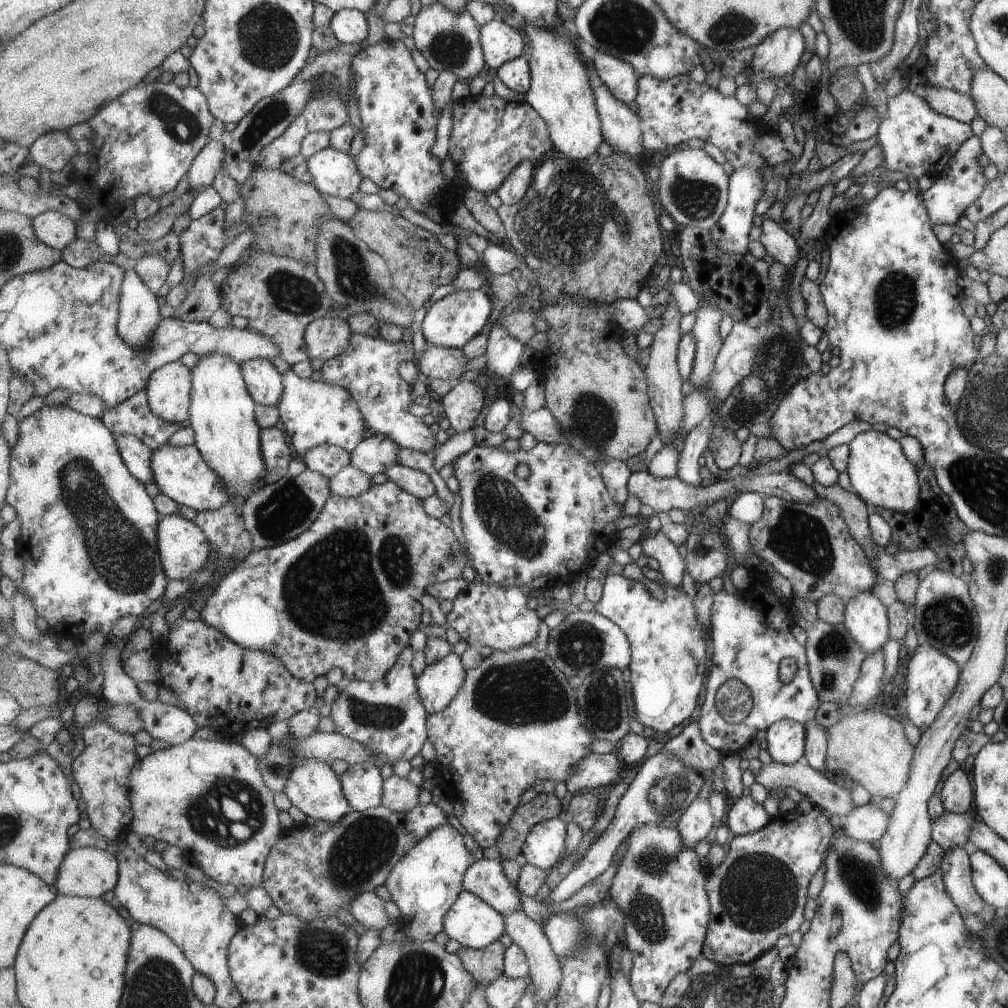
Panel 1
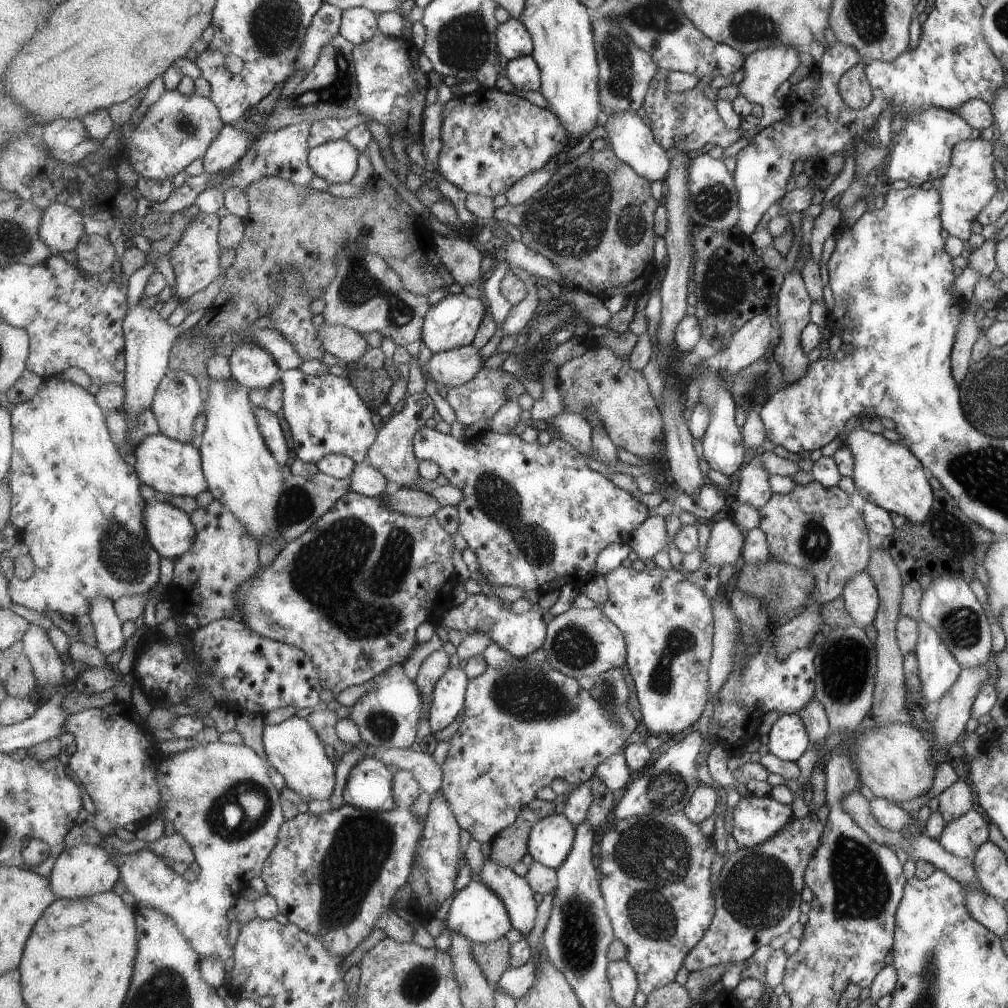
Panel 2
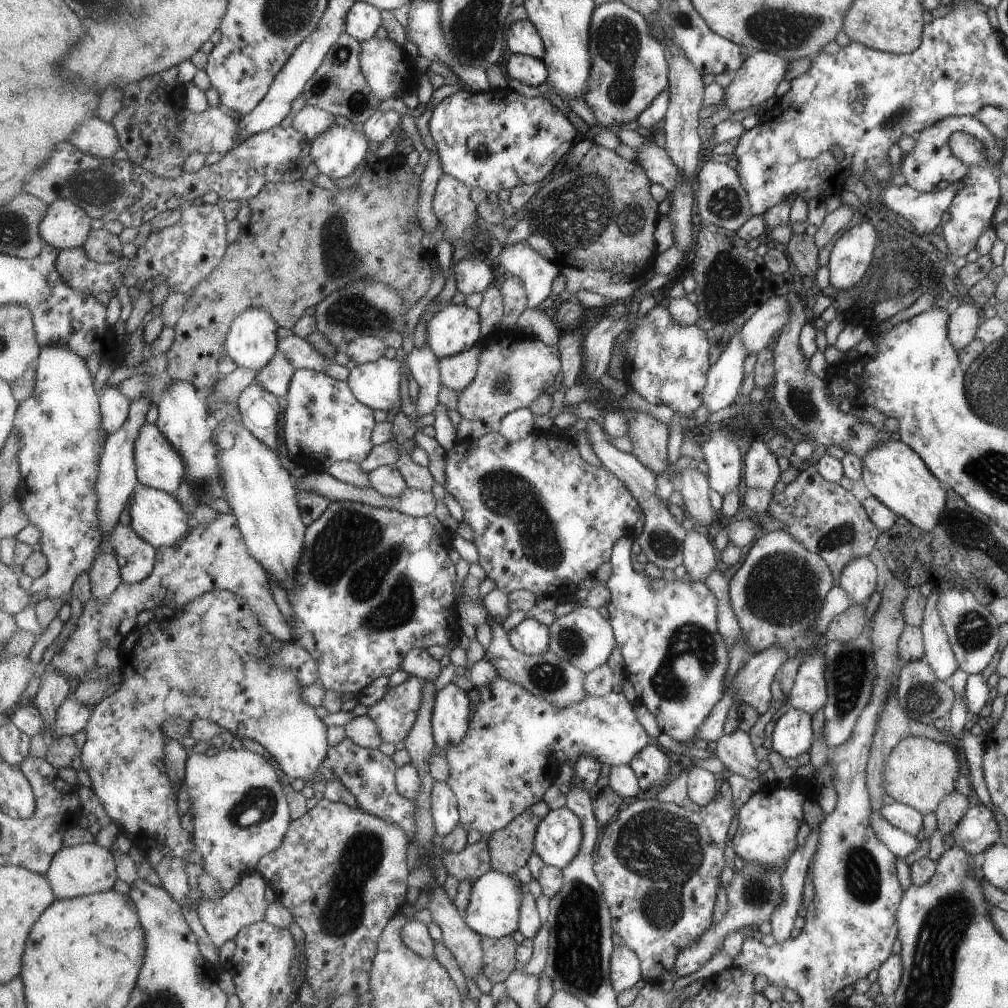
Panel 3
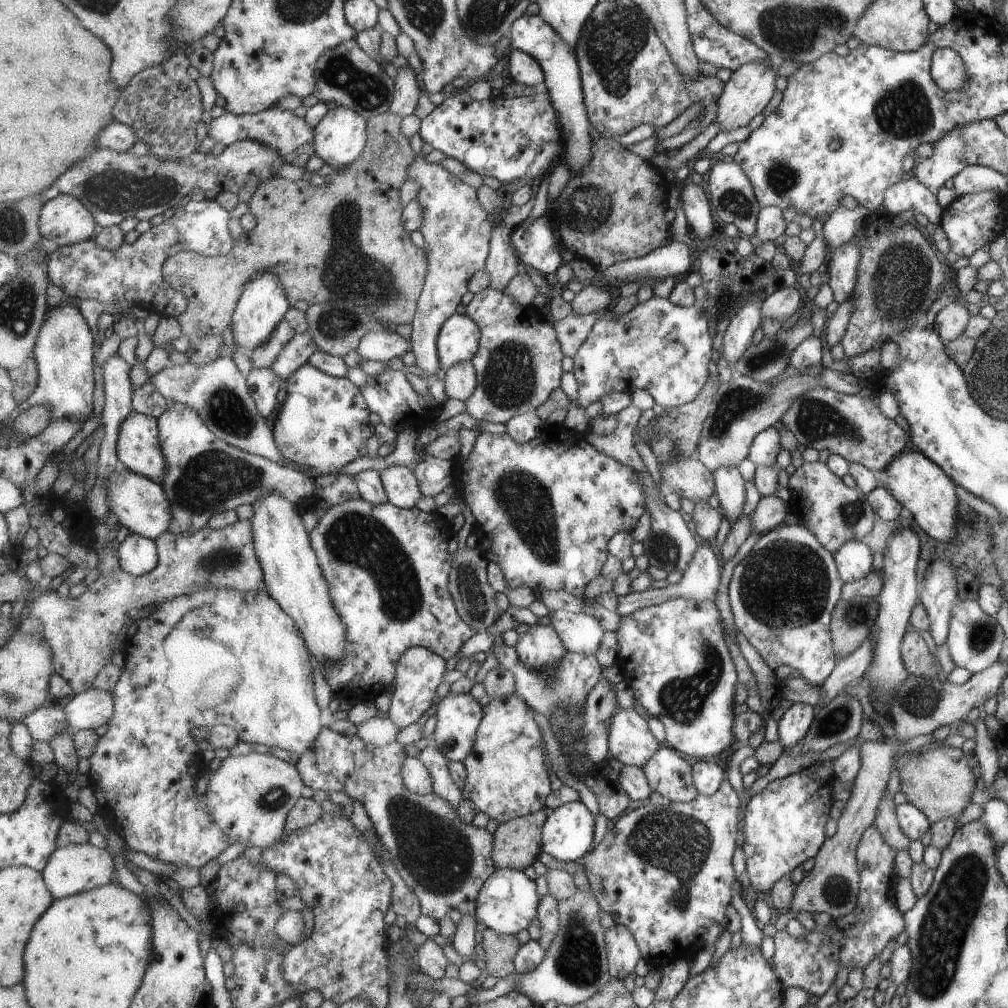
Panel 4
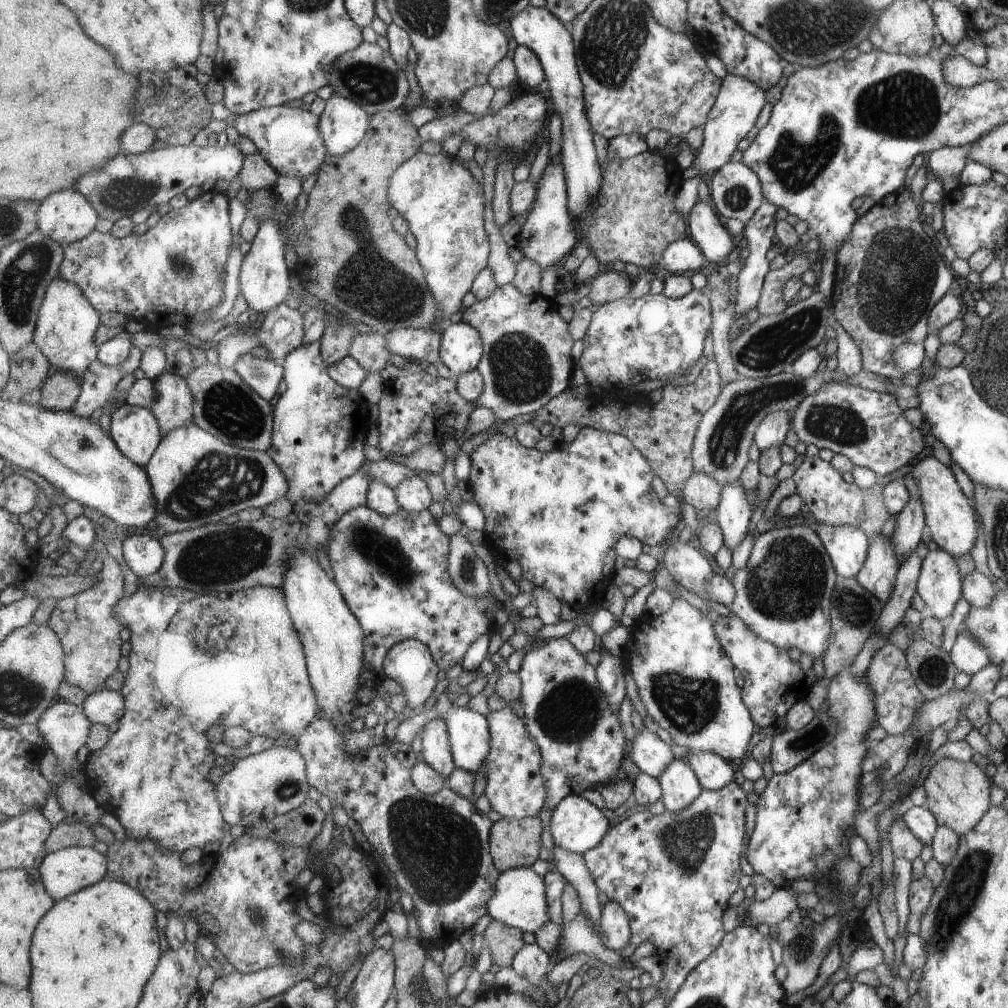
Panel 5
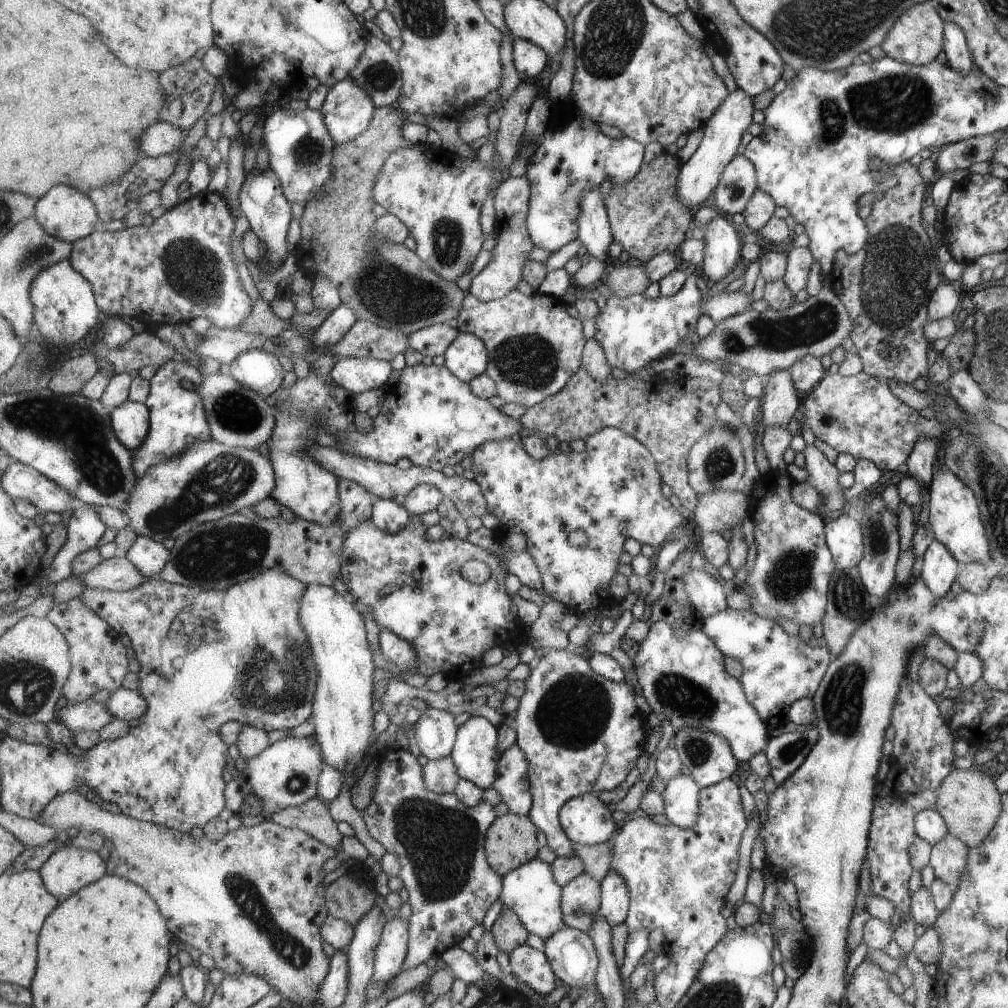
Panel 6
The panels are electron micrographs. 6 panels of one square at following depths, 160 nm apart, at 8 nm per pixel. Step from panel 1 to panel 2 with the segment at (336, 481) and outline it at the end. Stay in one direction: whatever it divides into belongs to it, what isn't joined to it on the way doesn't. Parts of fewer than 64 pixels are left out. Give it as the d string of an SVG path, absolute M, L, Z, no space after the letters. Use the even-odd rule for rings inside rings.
M357 464L352 472L352 490L368 497L387 494L395 486L373 465Z

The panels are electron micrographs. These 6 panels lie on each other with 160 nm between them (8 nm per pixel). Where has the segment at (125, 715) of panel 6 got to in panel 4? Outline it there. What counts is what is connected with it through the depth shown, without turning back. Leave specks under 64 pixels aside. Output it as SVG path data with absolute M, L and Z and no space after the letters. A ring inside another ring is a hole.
M91 688L76 693L66 704L65 710L72 732L81 729L95 729L109 724L115 716L116 704L114 694Z

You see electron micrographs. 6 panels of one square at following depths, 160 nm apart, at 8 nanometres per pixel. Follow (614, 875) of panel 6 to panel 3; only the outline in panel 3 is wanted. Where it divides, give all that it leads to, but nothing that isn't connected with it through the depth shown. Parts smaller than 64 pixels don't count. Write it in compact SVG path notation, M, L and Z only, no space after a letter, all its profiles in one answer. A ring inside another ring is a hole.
M625 944L615 946L611 975L615 990L623 992L642 979L642 962L639 955Z

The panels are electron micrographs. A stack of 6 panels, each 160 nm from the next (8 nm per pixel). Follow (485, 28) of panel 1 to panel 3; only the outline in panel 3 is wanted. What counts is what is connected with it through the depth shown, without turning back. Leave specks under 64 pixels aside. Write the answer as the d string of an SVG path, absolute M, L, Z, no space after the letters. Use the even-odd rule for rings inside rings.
M529 18L511 24L506 44L511 53L529 55L541 60L546 55L543 37Z

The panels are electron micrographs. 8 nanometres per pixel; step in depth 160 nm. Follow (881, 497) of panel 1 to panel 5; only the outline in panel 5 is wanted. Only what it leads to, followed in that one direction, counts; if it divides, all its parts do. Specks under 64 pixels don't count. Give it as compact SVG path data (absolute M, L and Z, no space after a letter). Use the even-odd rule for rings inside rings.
M923 456L919 459L916 464L911 464L908 474L915 480L915 486L917 486L917 498L923 509L925 530L929 532L931 540L953 558L969 552L977 536L977 530L975 530L977 520L969 500L959 490L957 480L953 478L949 468L945 468L933 456Z

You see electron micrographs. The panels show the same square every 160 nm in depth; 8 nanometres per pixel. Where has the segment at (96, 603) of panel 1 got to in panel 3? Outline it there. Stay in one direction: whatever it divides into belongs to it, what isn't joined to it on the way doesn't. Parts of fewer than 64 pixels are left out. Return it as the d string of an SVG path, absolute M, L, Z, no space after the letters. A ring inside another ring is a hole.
M67 343L45 345L41 349L40 357L36 362L38 381L35 392L31 398L20 403L14 426L20 432L22 444L18 454L22 472L18 494L30 521L41 532L39 540L42 546L41 552L47 555L50 567L43 576L37 578L31 575L21 575L20 583L31 594L38 594L43 599L65 596L64 602L69 604L71 586L83 572L89 574L91 565L105 543L111 543L114 546L121 567L122 580L130 583L145 580L154 571L157 564L157 548L139 536L131 524L127 526L118 524L118 527L109 535L100 528L96 482L102 456L99 452L104 450L104 445L101 446L101 444L103 440L105 444L109 436L107 432L103 436L99 430L99 425L103 428L101 396L95 392L93 374L85 358L68 347Z

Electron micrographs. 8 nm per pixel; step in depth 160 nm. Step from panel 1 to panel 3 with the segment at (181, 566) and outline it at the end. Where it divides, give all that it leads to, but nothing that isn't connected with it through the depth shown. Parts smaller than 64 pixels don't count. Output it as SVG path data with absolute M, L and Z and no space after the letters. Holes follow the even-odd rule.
M147 485L137 491L131 499L129 516L131 516L131 526L139 533L139 536L148 543L154 544L157 550L161 547L177 545L185 540L191 527L191 518L175 495Z

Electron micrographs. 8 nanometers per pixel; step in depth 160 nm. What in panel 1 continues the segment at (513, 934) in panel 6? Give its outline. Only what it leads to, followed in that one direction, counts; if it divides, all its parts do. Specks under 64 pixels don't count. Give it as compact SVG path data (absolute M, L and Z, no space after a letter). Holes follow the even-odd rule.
M495 941L482 949L461 946L456 953L478 984L486 987L506 974L506 950L503 942Z

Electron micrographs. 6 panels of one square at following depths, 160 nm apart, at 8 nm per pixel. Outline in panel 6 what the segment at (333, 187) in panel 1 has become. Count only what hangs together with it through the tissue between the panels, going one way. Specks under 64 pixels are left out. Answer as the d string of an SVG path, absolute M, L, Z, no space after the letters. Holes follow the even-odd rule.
M347 77L330 87L320 111L333 140L343 144L367 130L377 108L371 95Z

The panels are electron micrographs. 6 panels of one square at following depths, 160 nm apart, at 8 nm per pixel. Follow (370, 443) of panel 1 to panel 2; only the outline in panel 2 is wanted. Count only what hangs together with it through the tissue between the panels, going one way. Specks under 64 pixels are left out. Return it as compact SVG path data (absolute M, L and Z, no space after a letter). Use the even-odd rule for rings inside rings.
M427 392L405 395L399 408L387 417L383 428L378 429L378 439L370 448L366 463L381 471L395 487L415 485L422 477L419 476L419 460L414 450L414 436L429 422L429 418L433 418L435 412L437 412L435 402Z

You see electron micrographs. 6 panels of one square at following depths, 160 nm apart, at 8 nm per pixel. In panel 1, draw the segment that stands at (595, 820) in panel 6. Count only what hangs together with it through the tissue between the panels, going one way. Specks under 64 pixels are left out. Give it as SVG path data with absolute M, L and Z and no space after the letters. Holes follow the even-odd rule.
M562 816L541 821L527 837L523 854L529 863L548 871L562 860L567 837L568 823Z

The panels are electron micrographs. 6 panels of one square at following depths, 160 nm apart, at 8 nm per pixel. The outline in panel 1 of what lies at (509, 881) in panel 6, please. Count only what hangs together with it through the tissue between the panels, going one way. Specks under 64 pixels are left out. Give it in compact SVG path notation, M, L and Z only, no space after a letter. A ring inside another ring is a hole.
M464 890L446 914L444 932L463 947L482 949L506 933L506 918L483 897Z

